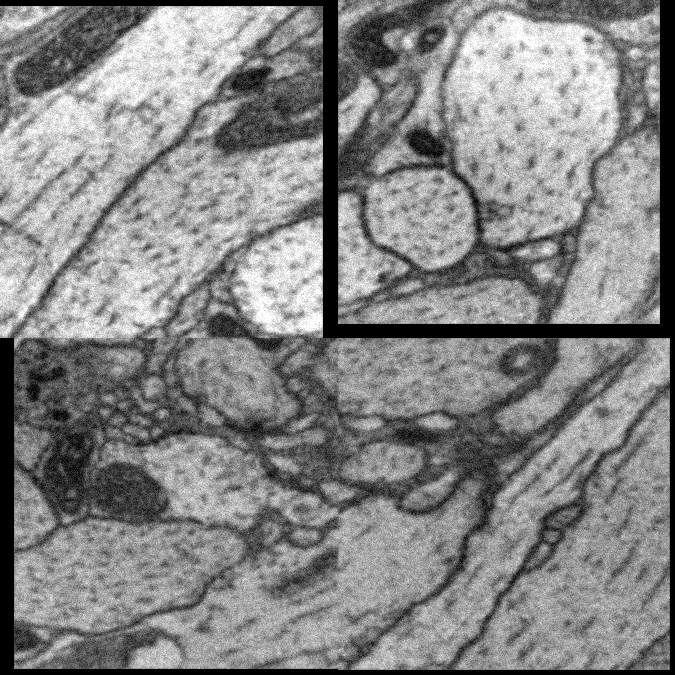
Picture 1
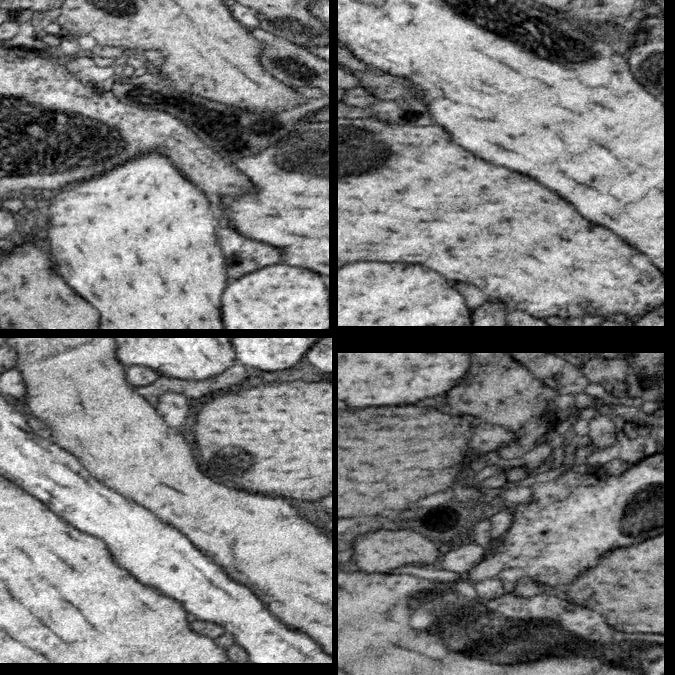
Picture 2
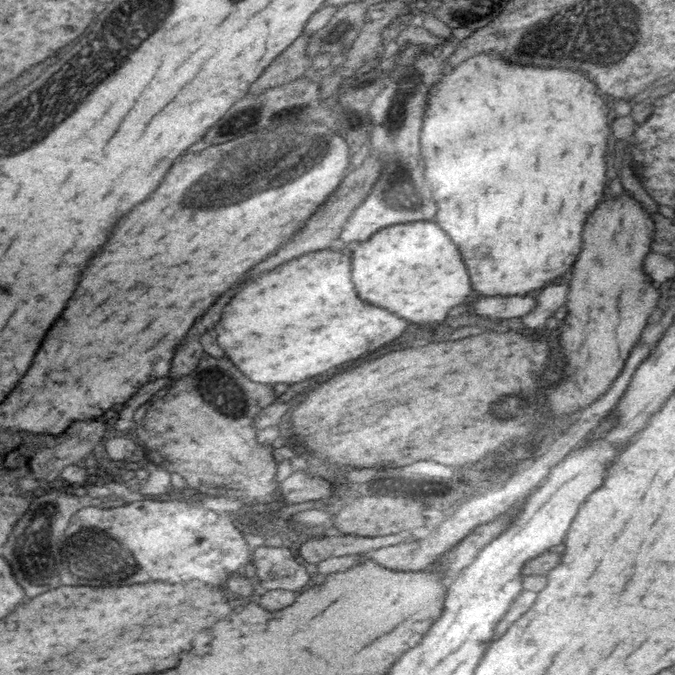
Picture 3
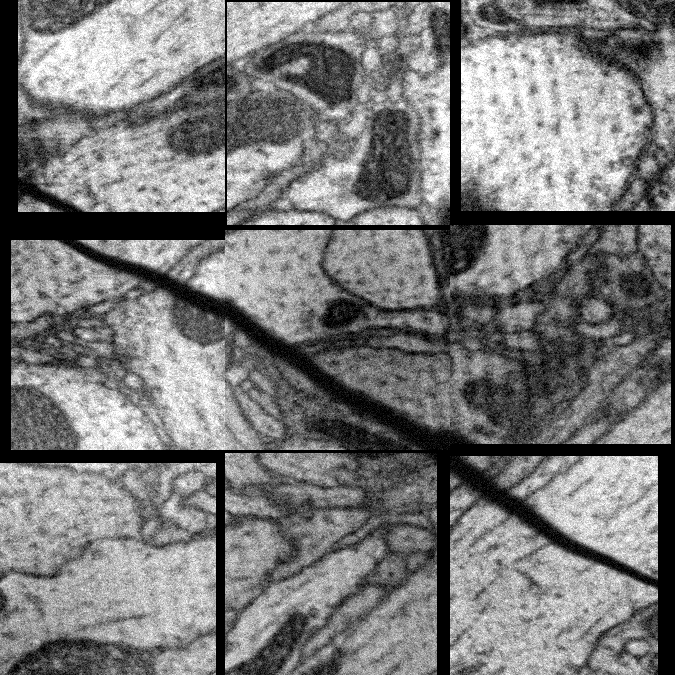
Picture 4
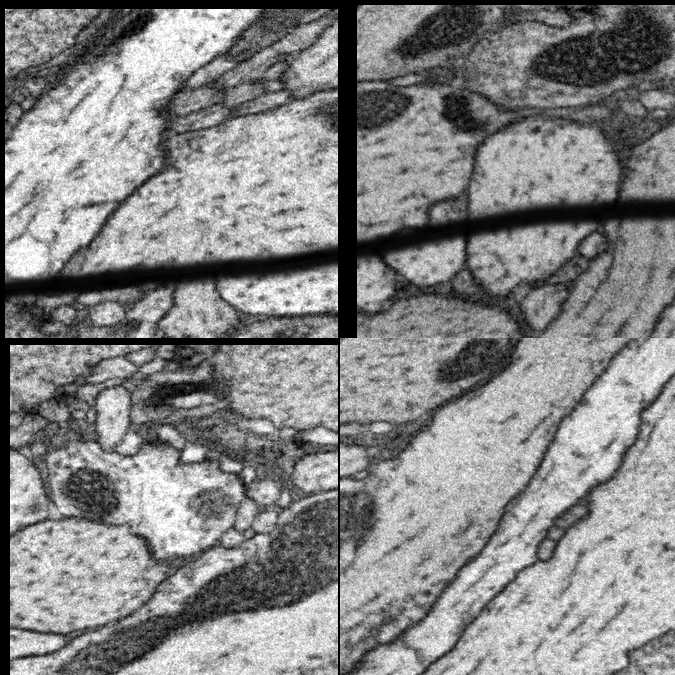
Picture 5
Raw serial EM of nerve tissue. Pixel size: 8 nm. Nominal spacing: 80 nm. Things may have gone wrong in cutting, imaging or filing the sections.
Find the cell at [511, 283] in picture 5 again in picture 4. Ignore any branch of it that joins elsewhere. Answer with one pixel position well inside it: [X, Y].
[534, 143]

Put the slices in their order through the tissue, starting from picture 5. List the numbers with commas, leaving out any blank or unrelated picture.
5, 2, 1, 3, 4

